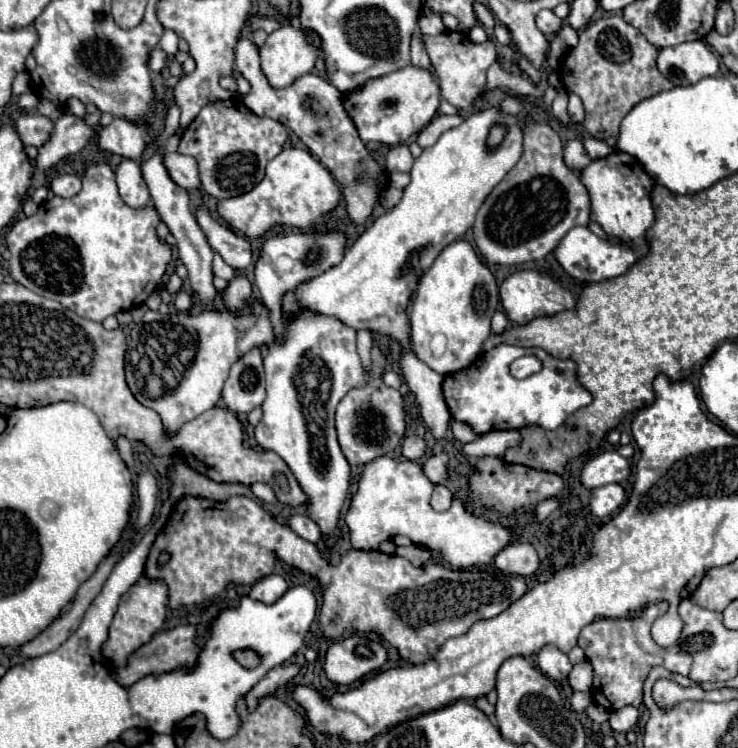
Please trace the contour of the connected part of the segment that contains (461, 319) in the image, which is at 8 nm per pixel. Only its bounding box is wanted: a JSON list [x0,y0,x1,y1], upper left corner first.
[410,240,496,376]

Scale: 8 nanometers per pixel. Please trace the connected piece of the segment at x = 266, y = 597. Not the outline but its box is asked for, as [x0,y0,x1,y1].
[250,576,288,604]

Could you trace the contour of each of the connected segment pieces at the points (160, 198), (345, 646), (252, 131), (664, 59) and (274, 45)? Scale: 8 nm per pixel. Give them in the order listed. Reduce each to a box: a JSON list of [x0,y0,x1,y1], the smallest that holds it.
[[140,150,216,304],[324,636,388,686],[178,98,288,200],[658,40,720,86],[260,26,320,88]]

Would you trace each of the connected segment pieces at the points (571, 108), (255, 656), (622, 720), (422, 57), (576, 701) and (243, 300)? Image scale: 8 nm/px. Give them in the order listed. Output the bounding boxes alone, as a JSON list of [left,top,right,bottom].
[[568,94,584,124],[234,648,260,670],[610,706,638,732],[412,30,432,70],[570,692,592,712],[224,276,252,310]]

